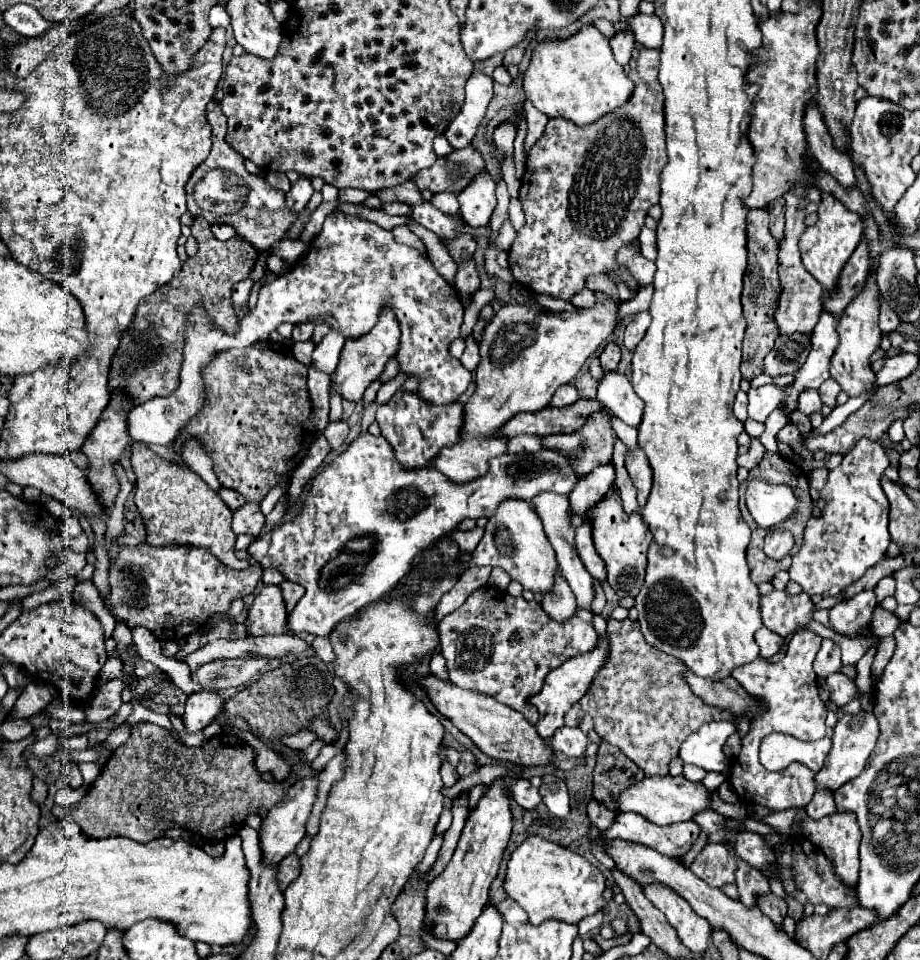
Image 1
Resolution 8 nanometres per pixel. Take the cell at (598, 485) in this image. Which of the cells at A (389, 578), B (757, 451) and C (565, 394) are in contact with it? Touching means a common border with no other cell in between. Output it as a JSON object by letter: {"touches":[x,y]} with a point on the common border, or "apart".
{"A":{"touches":[575,485]},"B":"apart","C":"apart"}

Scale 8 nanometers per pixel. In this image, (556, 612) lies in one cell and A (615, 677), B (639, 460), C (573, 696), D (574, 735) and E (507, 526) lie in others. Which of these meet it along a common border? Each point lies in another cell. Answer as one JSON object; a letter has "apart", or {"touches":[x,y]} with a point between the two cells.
{"A":"apart","B":"apart","C":"apart","D":"apart","E":{"touches":[554,585]}}

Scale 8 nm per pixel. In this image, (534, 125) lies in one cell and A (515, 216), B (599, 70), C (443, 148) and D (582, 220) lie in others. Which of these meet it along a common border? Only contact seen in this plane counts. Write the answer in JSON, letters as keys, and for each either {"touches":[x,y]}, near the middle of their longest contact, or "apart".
{"A":"apart","B":{"touches":[536,108]},"C":"apart","D":{"touches":[537,139]}}

